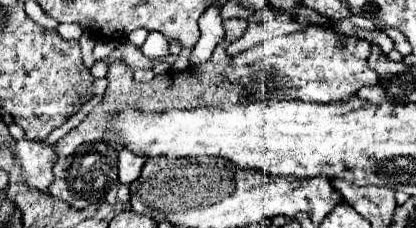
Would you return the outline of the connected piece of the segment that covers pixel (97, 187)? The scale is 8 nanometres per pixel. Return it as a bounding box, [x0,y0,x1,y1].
[47,142,117,210]

